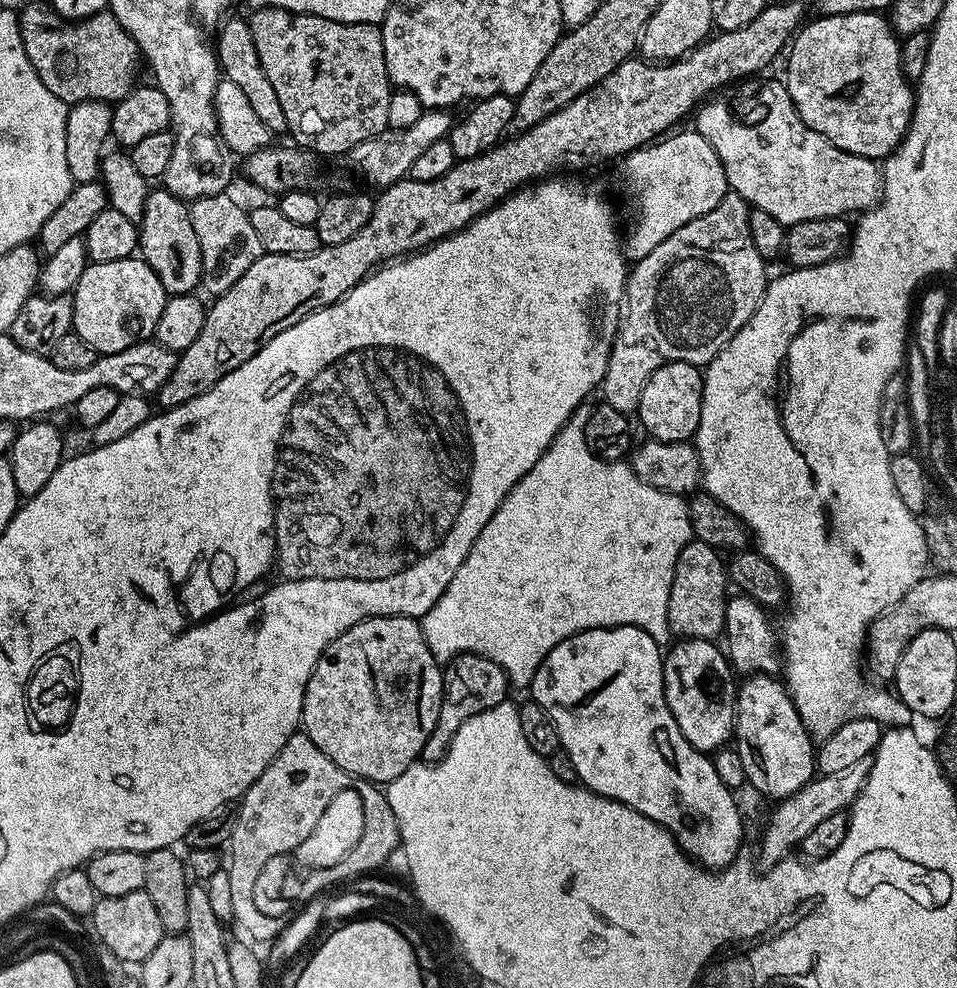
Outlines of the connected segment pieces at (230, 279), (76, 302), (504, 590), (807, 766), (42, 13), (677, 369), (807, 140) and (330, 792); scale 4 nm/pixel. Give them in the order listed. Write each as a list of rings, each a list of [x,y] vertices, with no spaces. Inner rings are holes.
[[[221,194],[207,196],[191,201],[188,213],[190,222],[194,222],[194,234],[198,234],[198,246],[202,250],[202,274],[200,282],[203,291],[209,292],[209,297],[221,296],[265,251],[258,238],[254,226],[250,226],[250,218],[246,208],[236,200],[231,200],[231,195]]]
[[[140,258],[101,264],[89,263],[82,278],[78,278],[78,286],[70,295],[74,306],[72,331],[77,332],[85,342],[90,342],[90,346],[94,346],[96,353],[105,356],[141,344],[143,340],[152,340],[156,335],[158,317],[162,315],[162,306],[169,297],[162,282],[158,282],[158,274],[154,274],[154,270],[150,270],[150,266]]]
[[[587,403],[579,404],[572,411],[572,416],[560,427],[558,434],[552,439],[552,445],[542,454],[542,458],[538,458],[538,462],[534,462],[530,471],[512,487],[510,494],[506,494],[498,510],[494,510],[494,518],[490,518],[490,522],[482,526],[482,534],[478,534],[474,546],[470,546],[470,554],[466,554],[454,578],[450,578],[450,586],[446,586],[442,598],[438,598],[438,602],[434,602],[432,609],[420,620],[420,629],[424,632],[426,646],[430,646],[436,660],[447,662],[464,652],[476,652],[479,656],[490,658],[501,670],[507,672],[509,685],[513,689],[528,690],[531,689],[534,674],[546,658],[546,654],[550,654],[550,650],[558,646],[558,642],[579,632],[585,632],[587,628],[617,628],[625,624],[646,630],[646,634],[650,634],[650,638],[654,638],[658,645],[664,646],[669,643],[670,582],[674,582],[674,566],[678,554],[682,552],[682,546],[686,546],[694,538],[685,497],[675,496],[673,492],[663,492],[642,482],[642,478],[638,478],[638,474],[634,474],[627,463],[601,460],[595,456],[584,441],[583,430],[589,411]]]
[[[748,674],[739,681],[734,747],[742,757],[750,788],[769,796],[772,802],[794,795],[817,775],[813,737],[798,714],[792,695],[775,675]]]
[[[40,2],[40,4],[28,4],[24,9],[19,9],[18,15],[22,42],[30,64],[34,66],[36,73],[42,79],[42,84],[65,104],[71,106],[80,101],[90,100],[115,104],[135,87],[134,76],[138,62],[140,63],[139,49],[134,38],[130,38],[130,34],[122,30],[122,22],[114,18],[111,10],[87,16],[84,20],[69,22],[52,11],[47,3]]]
[[[671,360],[669,364],[664,364],[642,386],[642,398],[640,405],[636,407],[635,415],[640,416],[640,424],[648,431],[647,435],[653,440],[662,442],[682,442],[691,441],[698,430],[698,418],[702,414],[702,390],[704,389],[704,377],[701,369],[695,364],[685,360]]]
[[[768,80],[765,84],[752,84],[742,89],[740,96],[733,100],[714,99],[718,98],[709,99],[695,113],[695,131],[700,132],[710,146],[714,146],[714,154],[718,154],[726,170],[729,189],[737,192],[752,208],[766,210],[770,218],[791,226],[831,216],[844,218],[849,215],[847,212],[859,213],[879,201],[882,195],[882,172],[877,161],[850,154],[806,126],[790,98],[787,83]]]
[[[297,730],[272,759],[270,766],[248,787],[238,804],[236,825],[230,841],[232,857],[227,857],[230,891],[234,902],[234,920],[252,936],[272,942],[279,935],[276,923],[280,918],[268,918],[254,906],[254,882],[270,858],[291,853],[309,838],[323,810],[334,794],[349,787],[350,777],[342,771],[303,731]]]

